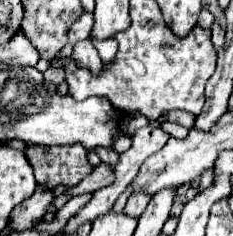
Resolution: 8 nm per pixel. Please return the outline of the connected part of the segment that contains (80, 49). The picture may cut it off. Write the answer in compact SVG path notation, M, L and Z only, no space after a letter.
M84 39L84 41L78 41L74 45L74 51L72 51L72 59L80 65L80 67L86 67L90 69L90 73L98 73L102 71L102 61L98 57L98 51L94 49L92 41L90 39Z

